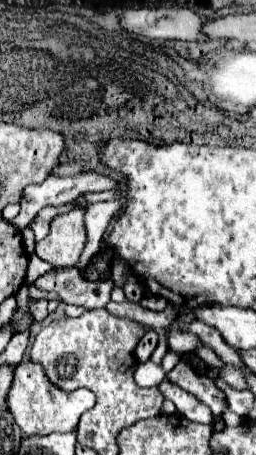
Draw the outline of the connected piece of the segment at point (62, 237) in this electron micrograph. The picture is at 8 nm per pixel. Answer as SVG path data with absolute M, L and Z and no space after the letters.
M82 210L56 216L50 234L36 244L36 256L52 266L52 270L74 268L78 264L86 230L82 226Z

